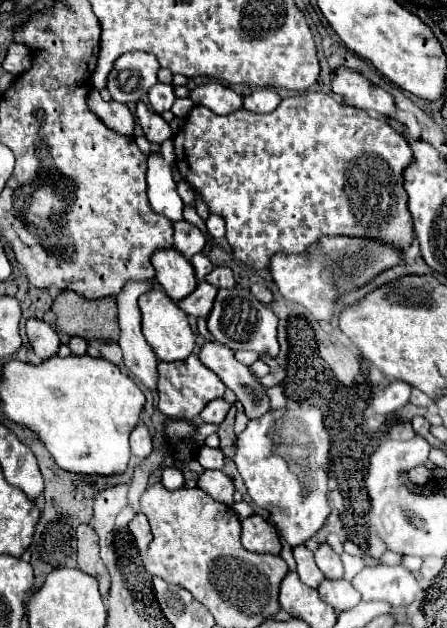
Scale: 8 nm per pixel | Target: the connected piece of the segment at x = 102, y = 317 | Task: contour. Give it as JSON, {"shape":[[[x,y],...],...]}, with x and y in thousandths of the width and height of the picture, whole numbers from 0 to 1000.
{"shape":[[[136,463],[136,470],[119,479],[119,498],[128,502],[128,524],[150,530],[154,537],[190,537],[195,543],[226,543],[226,546],[257,546],[266,540],[262,521],[262,482],[257,473],[230,476],[195,476],[172,470],[168,463]]]}

